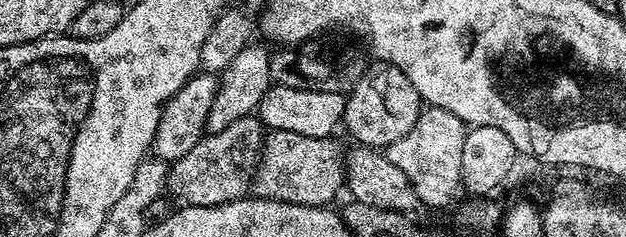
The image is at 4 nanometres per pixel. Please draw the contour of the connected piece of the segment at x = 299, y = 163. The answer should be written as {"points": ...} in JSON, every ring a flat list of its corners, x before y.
{"points":[[268,131,264,137,262,162,254,176,254,195,258,199,286,201,294,205,328,207,346,183,346,163,335,138,302,137,302,133]]}

